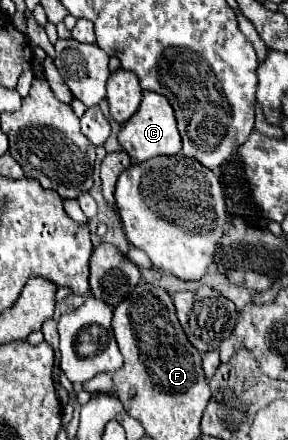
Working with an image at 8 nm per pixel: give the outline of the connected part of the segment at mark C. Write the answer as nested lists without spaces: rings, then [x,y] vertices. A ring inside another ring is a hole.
[[[144,91],[142,103],[132,119],[128,119],[122,125],[122,131],[118,133],[118,141],[124,147],[124,151],[132,157],[134,163],[148,161],[158,155],[180,155],[180,133],[176,131],[176,119],[174,111],[164,99],[164,95],[156,95],[154,91]]]

